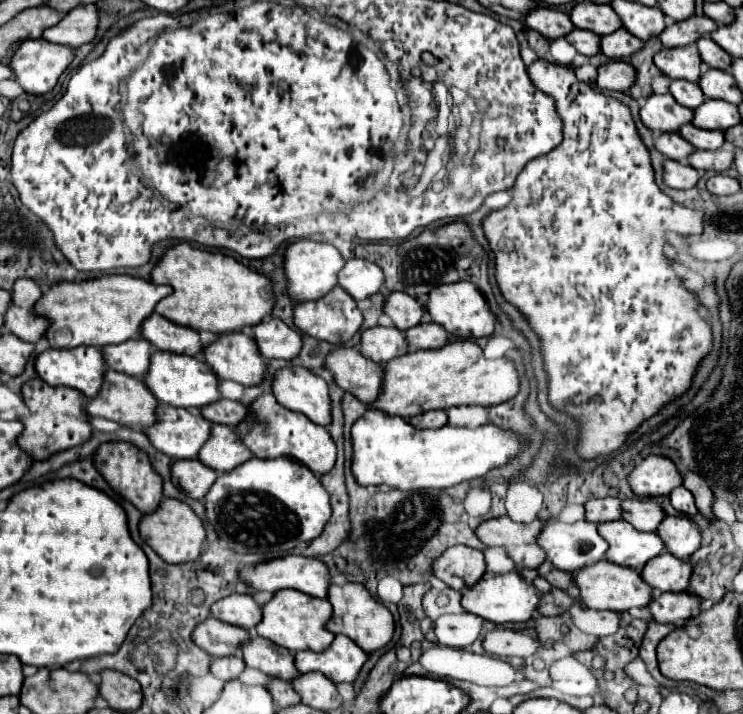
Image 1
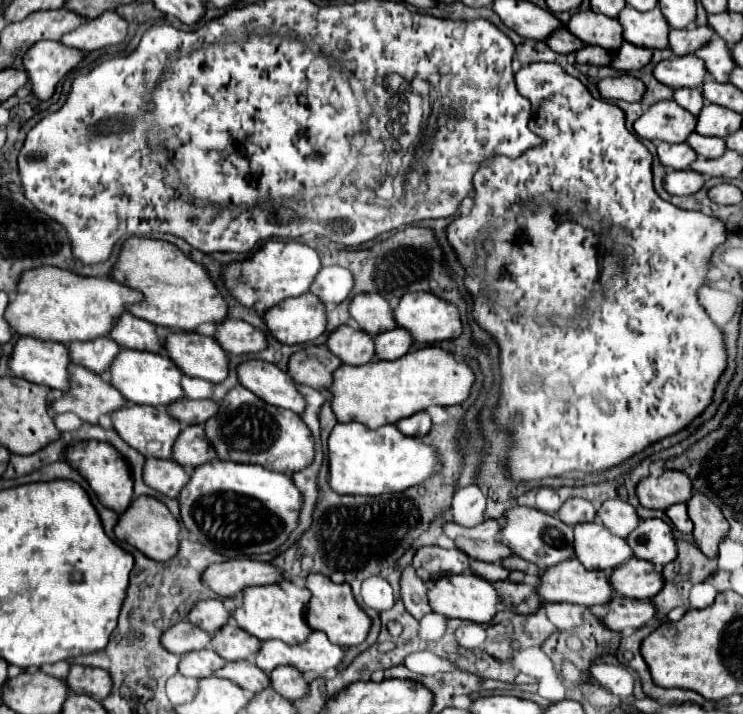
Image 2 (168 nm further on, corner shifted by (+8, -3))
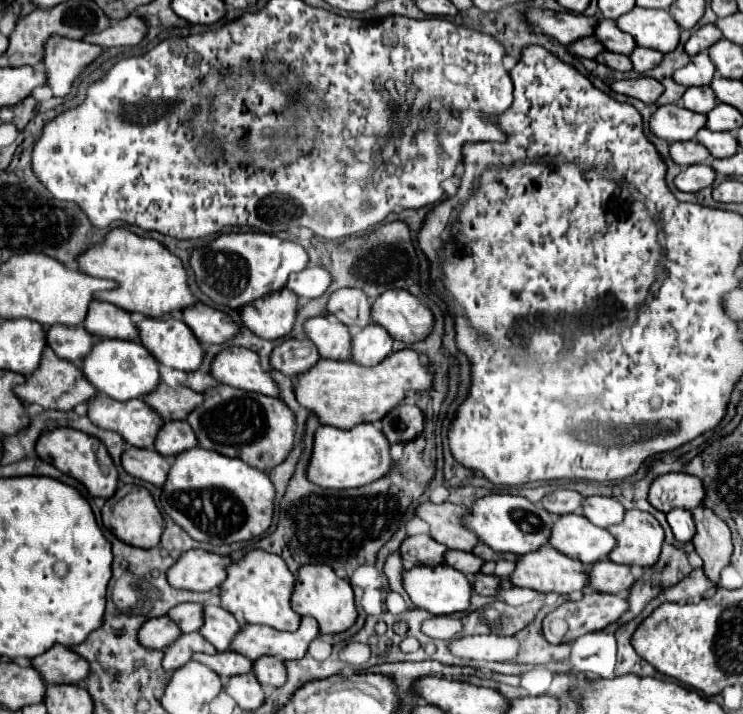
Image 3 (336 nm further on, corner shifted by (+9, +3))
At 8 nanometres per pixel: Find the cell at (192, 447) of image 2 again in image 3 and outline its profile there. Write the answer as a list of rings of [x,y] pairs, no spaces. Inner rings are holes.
[[[187,420],[181,422],[167,422],[157,440],[155,440],[155,450],[159,450],[163,456],[177,456],[179,452],[197,448],[197,436],[191,428],[191,424],[187,424]]]

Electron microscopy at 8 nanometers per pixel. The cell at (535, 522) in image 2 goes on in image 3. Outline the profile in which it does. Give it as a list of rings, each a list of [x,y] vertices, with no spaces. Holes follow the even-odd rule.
[[[491,494],[479,498],[467,518],[463,518],[463,524],[477,532],[479,540],[487,546],[491,546],[497,552],[513,552],[517,556],[529,554],[539,550],[541,546],[549,544],[551,528],[555,526],[555,518],[539,504],[533,504],[531,500],[523,496],[513,494]]]

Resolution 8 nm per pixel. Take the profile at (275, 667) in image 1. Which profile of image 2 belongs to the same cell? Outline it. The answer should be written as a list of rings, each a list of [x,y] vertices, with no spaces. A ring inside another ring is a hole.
[[[228,622],[212,636],[210,648],[224,660],[232,662],[232,660],[254,658],[256,648],[260,648],[260,640],[252,638],[246,630],[242,630],[234,622]]]

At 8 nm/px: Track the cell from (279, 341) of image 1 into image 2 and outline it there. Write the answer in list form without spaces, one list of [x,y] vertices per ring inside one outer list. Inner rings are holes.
[[[226,318],[216,324],[216,342],[230,354],[260,352],[266,348],[266,334],[248,322]]]

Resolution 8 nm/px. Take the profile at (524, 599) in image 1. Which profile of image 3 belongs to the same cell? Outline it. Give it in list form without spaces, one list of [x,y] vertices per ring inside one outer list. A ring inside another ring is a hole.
[[[439,564],[435,568],[423,568],[415,566],[411,570],[405,570],[403,574],[403,586],[407,594],[411,596],[413,604],[417,608],[423,608],[431,614],[453,614],[453,612],[463,612],[471,604],[473,596],[473,584],[467,580],[467,576],[449,564]]]

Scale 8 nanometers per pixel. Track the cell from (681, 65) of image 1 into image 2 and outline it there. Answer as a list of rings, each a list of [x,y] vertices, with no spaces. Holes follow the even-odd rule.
[[[696,54],[688,56],[674,56],[670,60],[660,62],[654,68],[656,80],[670,88],[698,88],[704,84],[706,70],[704,70],[704,60],[698,58]]]

